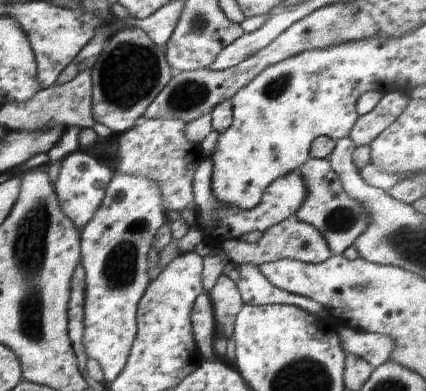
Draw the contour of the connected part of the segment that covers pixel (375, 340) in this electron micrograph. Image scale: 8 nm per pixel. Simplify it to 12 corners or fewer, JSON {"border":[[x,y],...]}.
{"border":[[338,327],[345,353],[373,368],[389,361],[388,335]]}

